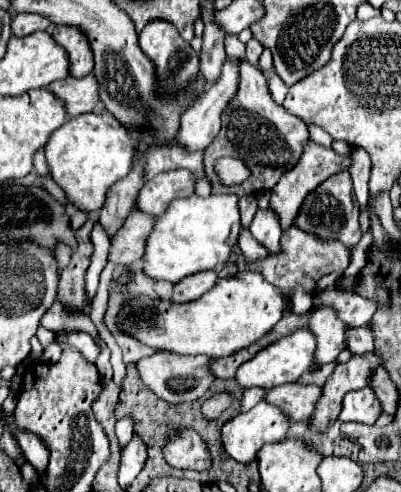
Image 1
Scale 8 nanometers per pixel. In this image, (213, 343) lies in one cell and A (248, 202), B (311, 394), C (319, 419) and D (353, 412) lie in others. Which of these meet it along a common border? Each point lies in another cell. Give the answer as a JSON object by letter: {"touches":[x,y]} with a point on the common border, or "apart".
{"A":"apart","B":"apart","C":"apart","D":"apart"}

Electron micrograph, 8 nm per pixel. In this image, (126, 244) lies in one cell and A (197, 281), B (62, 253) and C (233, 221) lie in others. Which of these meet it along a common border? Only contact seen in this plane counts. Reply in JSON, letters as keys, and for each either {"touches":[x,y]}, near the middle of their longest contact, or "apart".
{"A":"apart","B":"apart","C":{"touches":[146,239]}}

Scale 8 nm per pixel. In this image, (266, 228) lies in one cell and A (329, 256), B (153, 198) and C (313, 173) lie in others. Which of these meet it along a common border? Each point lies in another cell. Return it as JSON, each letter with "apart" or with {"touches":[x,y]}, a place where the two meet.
{"A":{"touches":[279,244]},"B":"apart","C":{"touches":[277,216]}}

